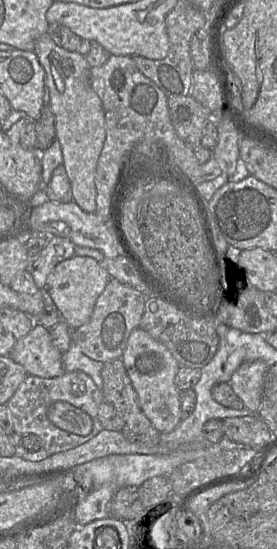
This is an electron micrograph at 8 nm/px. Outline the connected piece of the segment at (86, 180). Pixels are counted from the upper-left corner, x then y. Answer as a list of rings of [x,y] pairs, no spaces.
[[[46,33],[35,42],[34,52],[45,70],[45,84],[49,89],[49,106],[55,118],[56,139],[62,149],[73,201],[87,213],[96,211],[95,174],[105,138],[105,112],[102,101],[90,84],[91,67],[85,56],[58,46]]]

